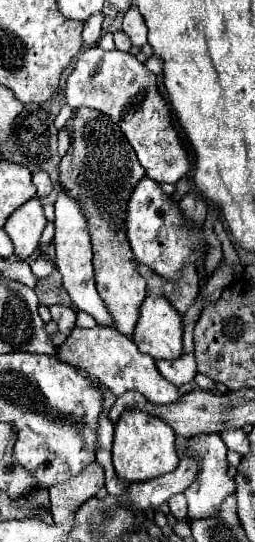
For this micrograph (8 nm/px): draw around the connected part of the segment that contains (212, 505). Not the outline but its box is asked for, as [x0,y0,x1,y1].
[184,433,236,521]

